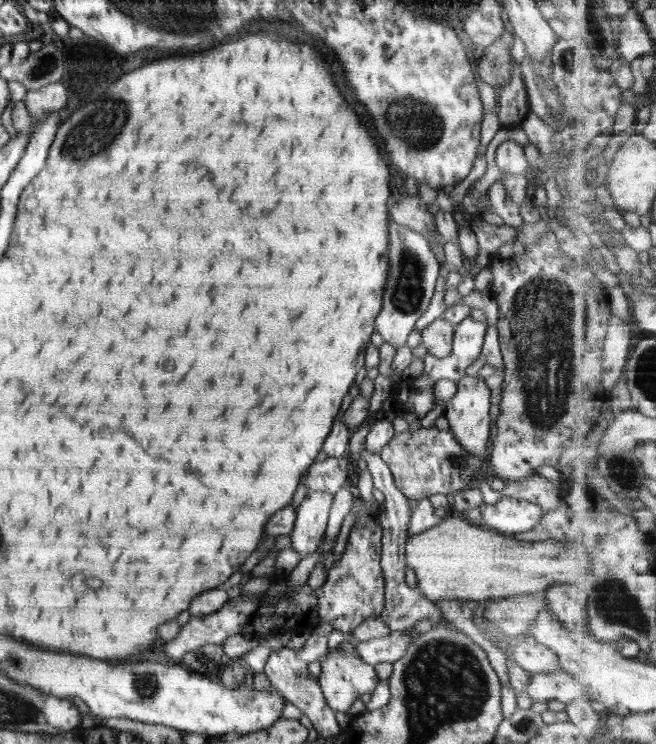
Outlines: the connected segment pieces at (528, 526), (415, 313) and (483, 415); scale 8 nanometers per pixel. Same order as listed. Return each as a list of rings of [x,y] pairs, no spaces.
[[[505,497],[495,504],[481,504],[485,527],[505,536],[532,530],[544,516],[544,510],[526,499]]]
[[[390,222],[390,264],[387,285],[384,289],[382,309],[375,320],[375,332],[379,332],[384,342],[399,347],[406,345],[416,320],[426,312],[441,263],[431,251],[427,240],[407,226]]]
[[[464,375],[459,381],[456,381],[456,388],[455,395],[444,404],[442,414],[447,418],[450,430],[458,444],[484,460],[486,448],[490,444],[488,442],[490,440],[490,389],[483,377],[471,375]]]

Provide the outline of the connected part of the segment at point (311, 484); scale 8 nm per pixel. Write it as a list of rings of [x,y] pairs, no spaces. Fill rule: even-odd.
[[[347,456],[343,458],[330,458],[324,461],[314,461],[307,468],[305,486],[308,492],[315,490],[328,492],[332,495],[345,483],[350,476],[350,461]]]

